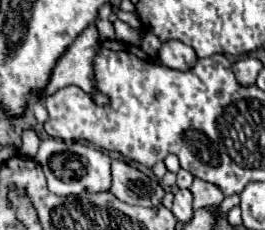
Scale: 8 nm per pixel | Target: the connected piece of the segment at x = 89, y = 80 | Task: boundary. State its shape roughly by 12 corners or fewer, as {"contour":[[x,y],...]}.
{"contour":[[89,25],[57,61],[43,95],[77,85],[101,107],[93,59],[99,31]]}

